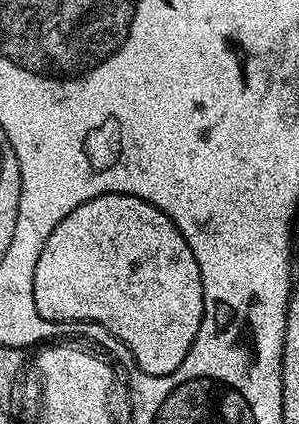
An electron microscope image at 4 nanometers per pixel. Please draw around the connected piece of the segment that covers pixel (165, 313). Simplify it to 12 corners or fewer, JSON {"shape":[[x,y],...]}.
{"shape":[[101,194],[48,236],[44,320],[95,322],[148,378],[184,364],[200,264],[161,210]]}

